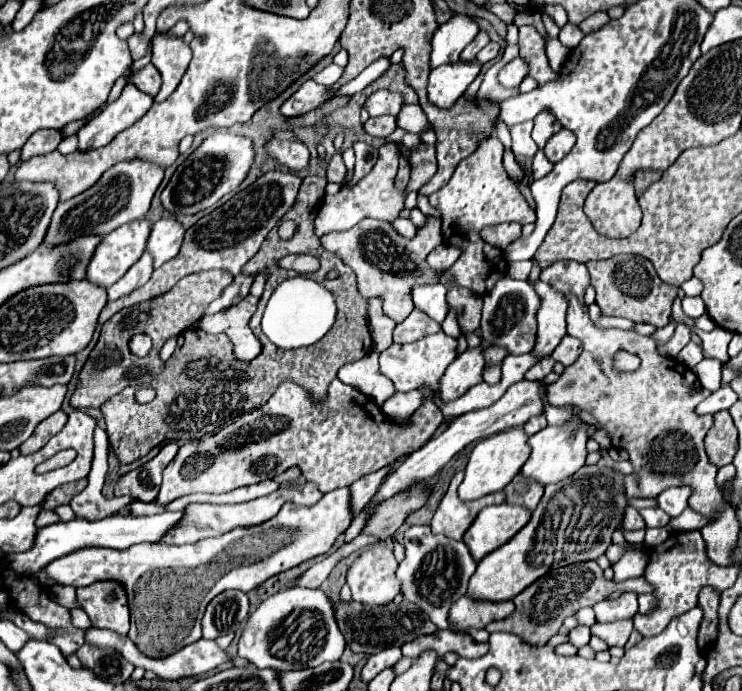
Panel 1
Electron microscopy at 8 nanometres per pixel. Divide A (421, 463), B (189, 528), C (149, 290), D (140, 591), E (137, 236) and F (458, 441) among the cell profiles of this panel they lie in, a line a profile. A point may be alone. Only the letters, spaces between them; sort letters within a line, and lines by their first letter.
A F
B
C
D
E

